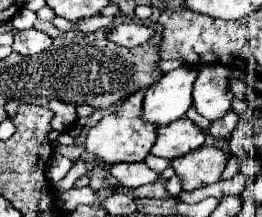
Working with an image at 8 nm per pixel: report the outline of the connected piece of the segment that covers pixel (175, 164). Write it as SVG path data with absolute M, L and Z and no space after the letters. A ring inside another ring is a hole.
M199 147L187 155L181 155L171 161L171 167L175 169L175 175L181 179L181 185L185 191L195 191L199 187L211 185L219 181L225 165L227 165L227 153L217 147Z

